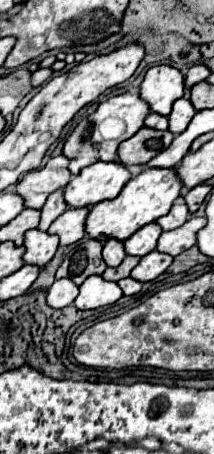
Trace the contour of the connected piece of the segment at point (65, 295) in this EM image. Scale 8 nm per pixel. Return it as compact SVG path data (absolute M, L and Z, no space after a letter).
M59 278L53 282L53 286L47 292L47 302L53 308L63 308L73 304L75 296L77 296L77 284L71 278Z

